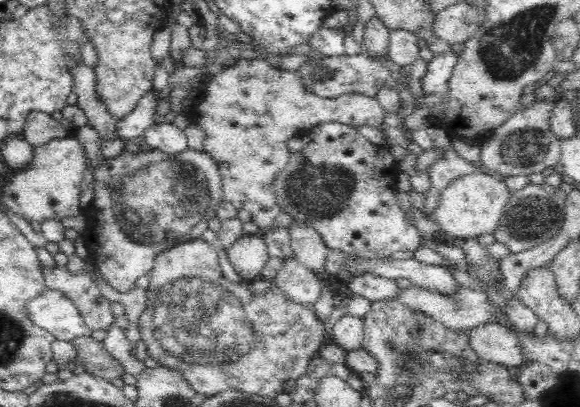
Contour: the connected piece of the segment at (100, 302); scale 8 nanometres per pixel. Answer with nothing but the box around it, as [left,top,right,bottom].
[43,266,115,331]

